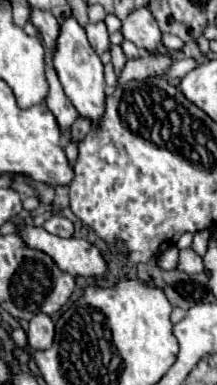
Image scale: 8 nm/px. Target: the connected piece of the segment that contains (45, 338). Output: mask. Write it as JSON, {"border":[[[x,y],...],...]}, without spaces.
{"border":[[[40,313],[30,319],[28,329],[28,345],[32,349],[48,349],[54,341],[54,323],[48,315]]]}

